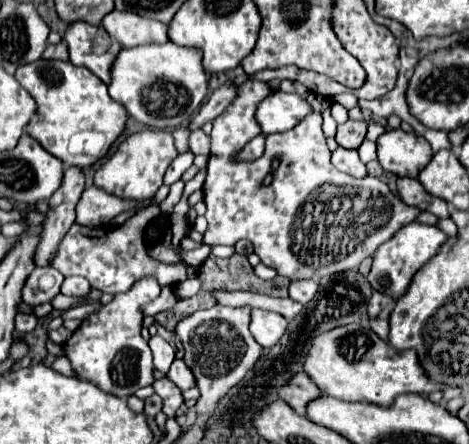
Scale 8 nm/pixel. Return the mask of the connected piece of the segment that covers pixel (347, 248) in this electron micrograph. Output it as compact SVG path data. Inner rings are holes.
M247 80L239 86L239 96L233 104L213 120L211 156L205 178L205 217L209 226L203 243L235 246L239 240L249 240L261 262L289 280L323 278L353 270L361 260L373 256L379 244L413 222L419 210L405 206L379 178L365 176L363 180L355 180L335 170L321 130L319 112L307 114L289 132L269 134L265 138L265 154L259 160L233 164L229 158L261 134L255 108L270 93L265 82ZM275 158L281 160L279 170L273 172L269 186L261 186L265 174L271 172L265 168Z

